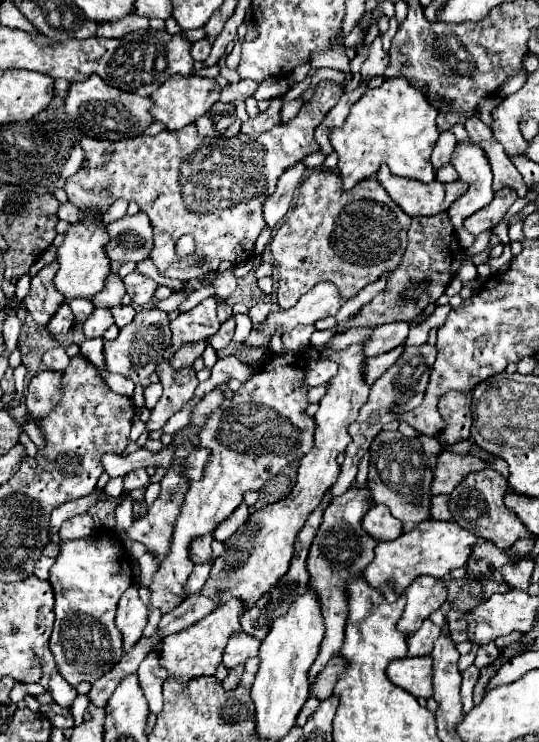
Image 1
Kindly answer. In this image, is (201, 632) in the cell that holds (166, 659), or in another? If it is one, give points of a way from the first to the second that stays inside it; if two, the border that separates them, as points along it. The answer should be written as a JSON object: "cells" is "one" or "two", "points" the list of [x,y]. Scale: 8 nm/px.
{"cells":"one","points":[[181,640]]}

